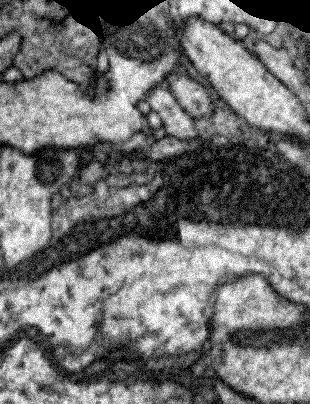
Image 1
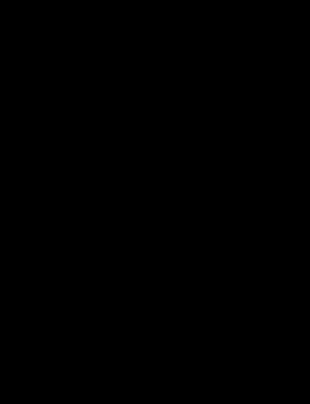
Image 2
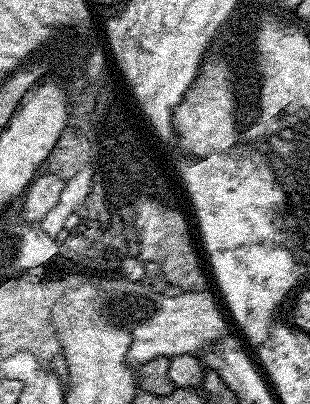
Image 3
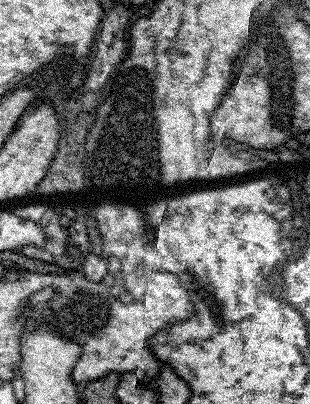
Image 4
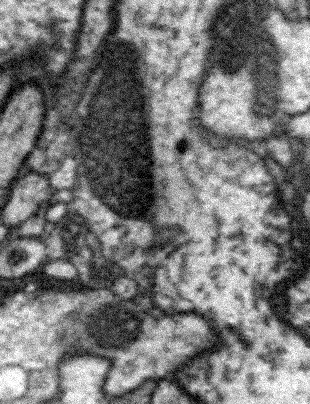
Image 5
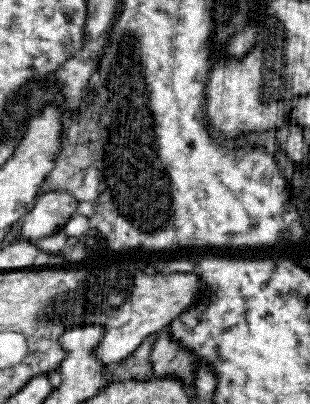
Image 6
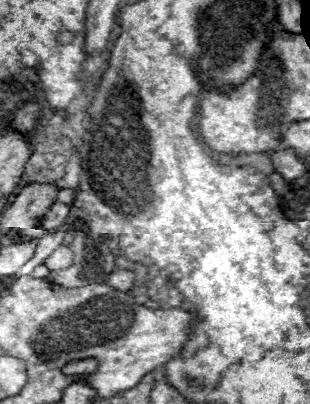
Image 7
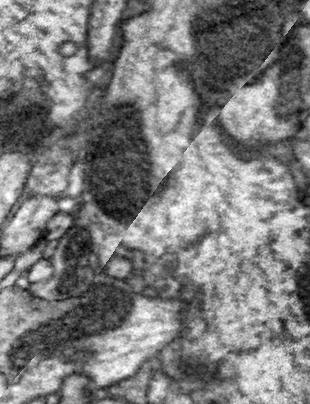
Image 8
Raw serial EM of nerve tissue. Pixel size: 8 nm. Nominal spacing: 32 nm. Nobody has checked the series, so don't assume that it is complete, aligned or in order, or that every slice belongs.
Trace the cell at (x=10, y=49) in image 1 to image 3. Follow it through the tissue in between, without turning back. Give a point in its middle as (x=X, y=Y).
(x=42, y=399)

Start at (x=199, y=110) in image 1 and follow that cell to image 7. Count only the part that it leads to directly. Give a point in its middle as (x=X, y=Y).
(x=20, y=219)

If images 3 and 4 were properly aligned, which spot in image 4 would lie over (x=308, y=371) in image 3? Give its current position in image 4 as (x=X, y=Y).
(x=294, y=347)

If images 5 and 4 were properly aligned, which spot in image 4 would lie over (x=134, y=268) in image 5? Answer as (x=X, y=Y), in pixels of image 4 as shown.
(x=130, y=258)

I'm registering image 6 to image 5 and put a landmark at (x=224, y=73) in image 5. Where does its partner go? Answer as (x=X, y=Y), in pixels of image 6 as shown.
(x=231, y=57)

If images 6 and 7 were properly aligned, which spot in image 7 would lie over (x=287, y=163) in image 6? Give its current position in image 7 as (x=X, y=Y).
(x=280, y=178)

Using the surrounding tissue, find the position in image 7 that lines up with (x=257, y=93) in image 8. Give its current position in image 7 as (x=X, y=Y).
(x=237, y=106)

